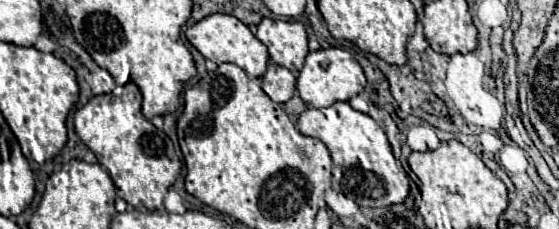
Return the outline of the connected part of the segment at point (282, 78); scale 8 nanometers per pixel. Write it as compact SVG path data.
M269 62L269 68L261 80L265 94L277 104L287 102L295 92L295 76L275 62Z

